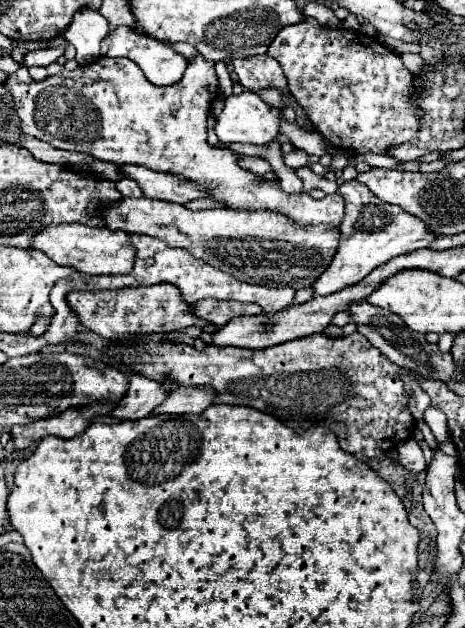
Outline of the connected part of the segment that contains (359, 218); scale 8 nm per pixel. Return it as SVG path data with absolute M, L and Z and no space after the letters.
M357 179L343 181L337 191L345 197L345 219L341 223L341 235L345 235L345 239L341 239L341 247L337 249L331 265L313 283L315 295L331 295L353 283L359 283L375 267L391 261L397 255L431 247L433 239L437 239L427 223L421 223L421 219L401 211L397 205L377 199L367 187L361 187Z

